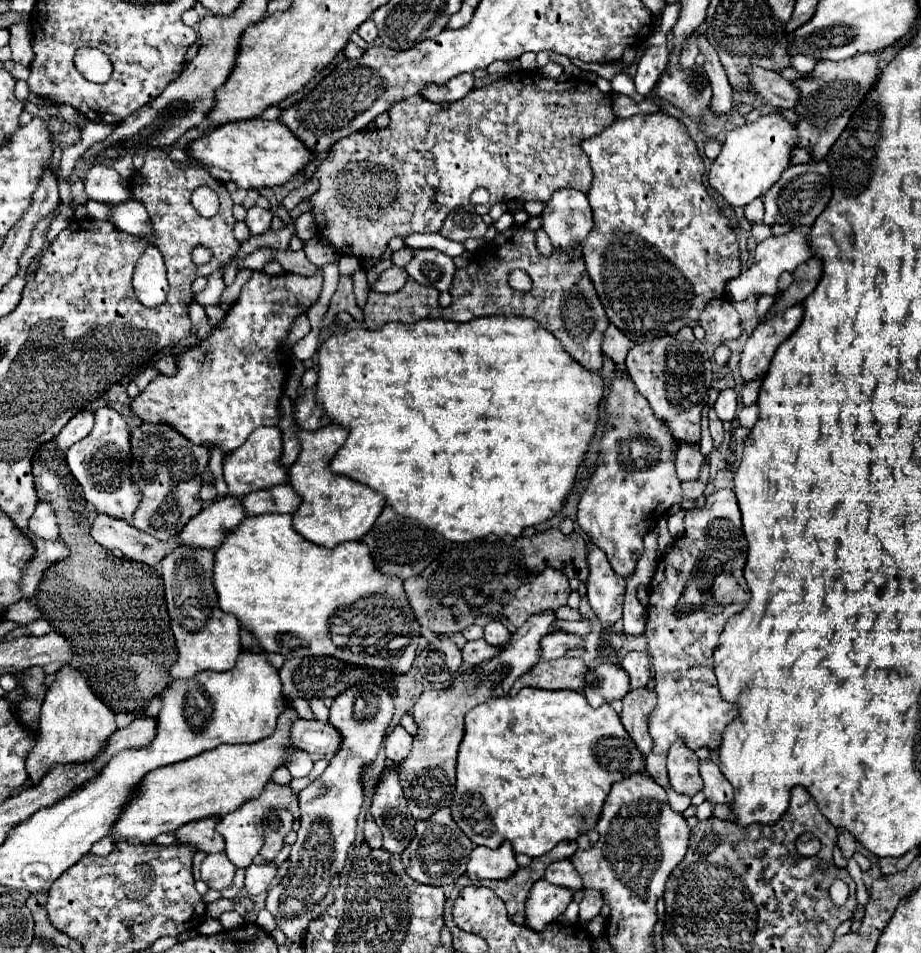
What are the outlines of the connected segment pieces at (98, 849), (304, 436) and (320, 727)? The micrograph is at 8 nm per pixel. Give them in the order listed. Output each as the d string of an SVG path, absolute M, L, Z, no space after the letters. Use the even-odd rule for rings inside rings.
M105 837L105 839L101 839L101 841L97 841L97 843L95 843L95 851L91 851L91 853L99 855L99 857L107 857L107 855L113 851L113 847L115 847L113 839Z
M329 425L315 433L297 429L295 435L301 443L299 459L289 467L289 485L301 497L301 505L293 513L295 531L307 541L321 547L335 547L343 541L361 541L361 537L381 515L385 499L383 495L371 491L367 485L361 485L343 475L335 475L329 469L329 461L333 459L341 443L345 443L347 431L339 425Z
M295 719L291 723L291 743L293 747L303 749L307 753L331 755L337 751L341 735L337 735L335 727L331 727L329 723L321 723L317 719L313 721Z

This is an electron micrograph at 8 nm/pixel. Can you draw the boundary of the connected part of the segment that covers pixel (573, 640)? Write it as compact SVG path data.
M549 633L541 639L541 649L539 649L539 661L553 661L559 659L561 655L565 655L567 649L575 647L581 643L579 635L571 635L571 633Z

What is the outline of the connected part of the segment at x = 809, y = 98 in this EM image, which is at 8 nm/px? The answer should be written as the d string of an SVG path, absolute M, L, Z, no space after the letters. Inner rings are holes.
M877 53L857 55L845 61L819 61L807 77L791 81L793 87L797 87L799 91L799 101L793 107L797 115L797 123L795 123L795 131L799 135L797 147L807 149L813 161L825 159L825 155L829 153L829 147L837 141L841 131L847 127L849 117L853 115L857 103L861 103L865 93L877 81L877 75L879 75L877 61L879 61Z

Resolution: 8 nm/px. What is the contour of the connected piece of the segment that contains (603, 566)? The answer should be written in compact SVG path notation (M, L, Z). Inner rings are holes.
M587 541L589 577L585 581L587 599L601 625L611 625L621 619L625 581L617 579L617 573L609 567L609 561L595 543Z

